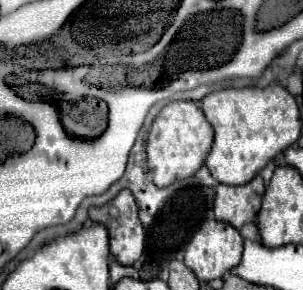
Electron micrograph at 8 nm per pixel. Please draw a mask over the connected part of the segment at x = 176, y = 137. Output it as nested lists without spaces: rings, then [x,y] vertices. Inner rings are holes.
[[[174,101],[166,105],[154,119],[146,143],[148,171],[152,175],[154,185],[168,187],[178,179],[192,177],[204,165],[212,141],[214,141],[214,129],[194,101]]]

